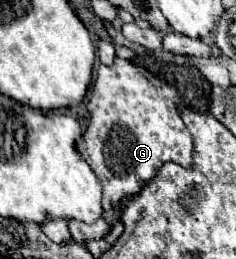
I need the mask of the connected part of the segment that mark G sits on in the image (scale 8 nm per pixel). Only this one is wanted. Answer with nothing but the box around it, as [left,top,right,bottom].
[84,58,192,210]

